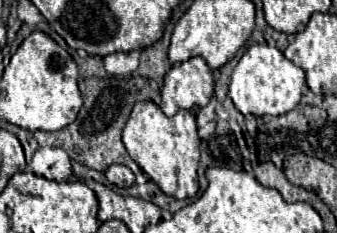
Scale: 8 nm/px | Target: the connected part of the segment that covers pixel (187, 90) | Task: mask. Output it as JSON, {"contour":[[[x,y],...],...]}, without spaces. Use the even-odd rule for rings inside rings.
{"contour":[[[192,57],[184,63],[174,63],[164,77],[162,85],[162,103],[160,109],[164,115],[172,117],[180,109],[204,107],[212,93],[212,71],[202,57]]]}

